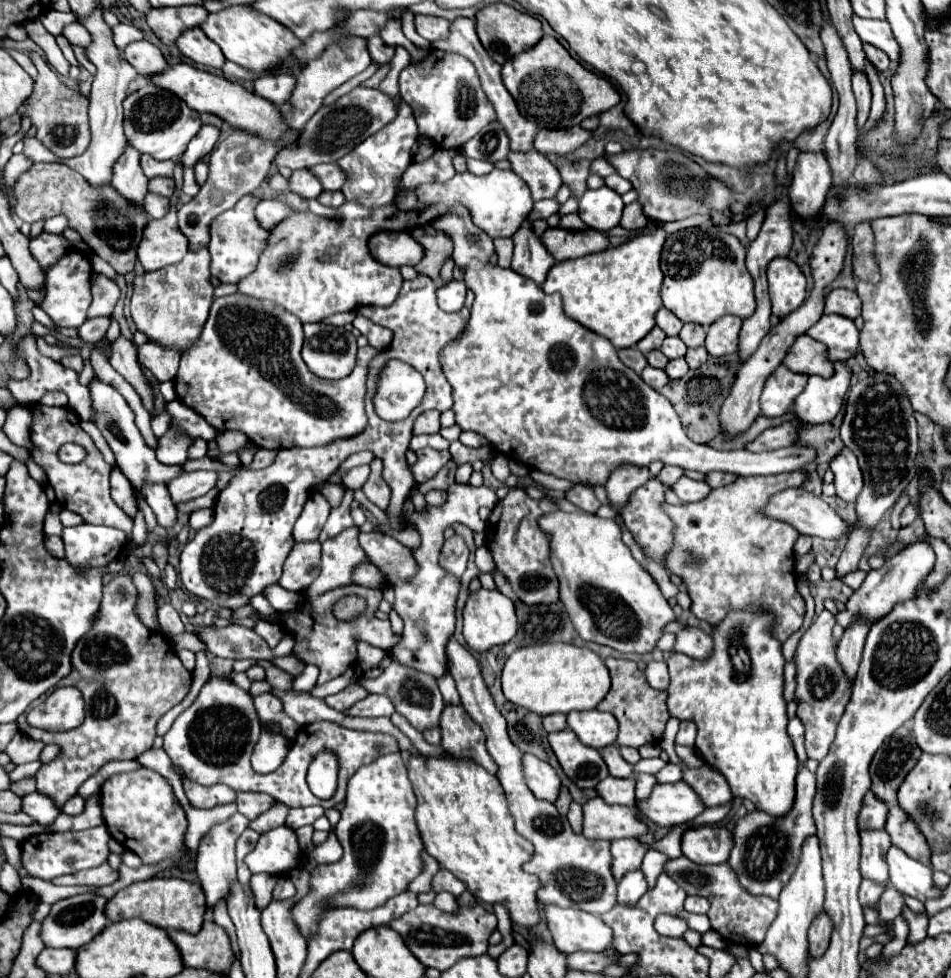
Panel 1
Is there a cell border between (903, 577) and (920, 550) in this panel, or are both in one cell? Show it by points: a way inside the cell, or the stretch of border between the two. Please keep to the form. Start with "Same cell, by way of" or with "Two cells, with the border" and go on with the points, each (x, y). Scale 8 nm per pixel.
Same cell, by way of (912, 565)

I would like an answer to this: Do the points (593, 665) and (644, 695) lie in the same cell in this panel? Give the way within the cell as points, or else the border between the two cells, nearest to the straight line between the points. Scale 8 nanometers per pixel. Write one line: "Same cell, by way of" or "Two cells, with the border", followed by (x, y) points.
Two cells, with the border (597, 708), (597, 705), (605, 698), (605, 695), (607, 695), (607, 693), (610, 691), (611, 686), (610, 673), (604, 662), (605, 657)

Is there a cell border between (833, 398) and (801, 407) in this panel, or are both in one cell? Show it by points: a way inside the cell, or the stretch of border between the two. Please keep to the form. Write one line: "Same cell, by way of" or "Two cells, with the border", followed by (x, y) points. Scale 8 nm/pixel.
Same cell, by way of (825, 396)

